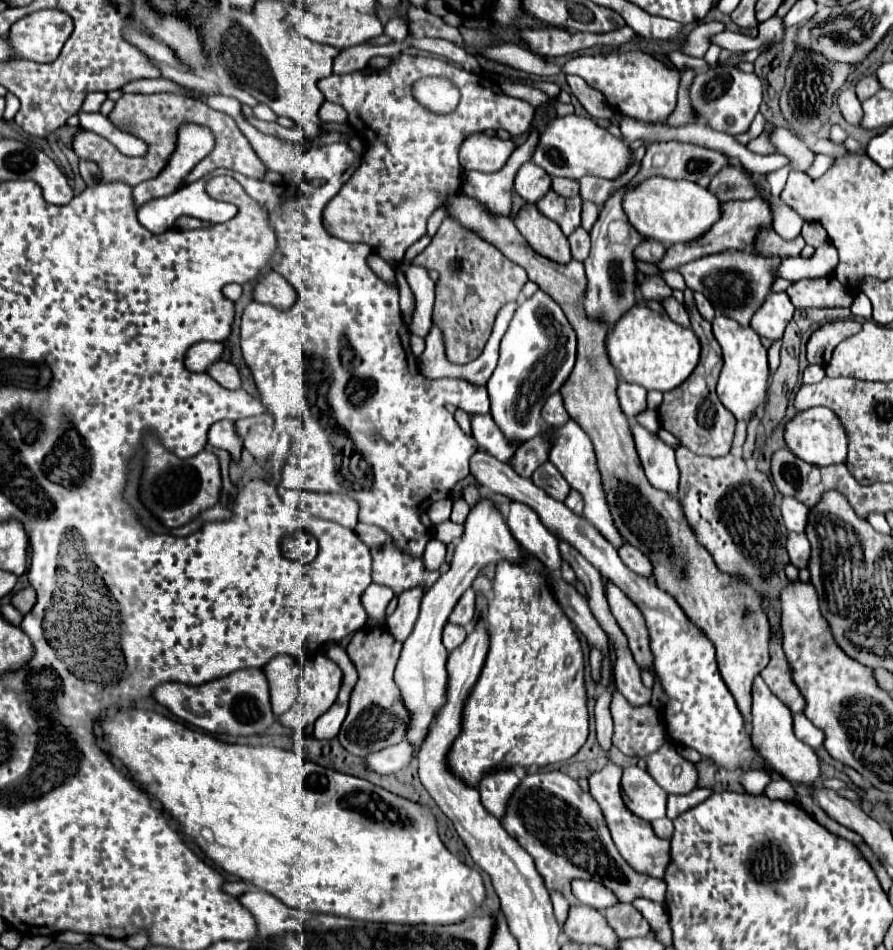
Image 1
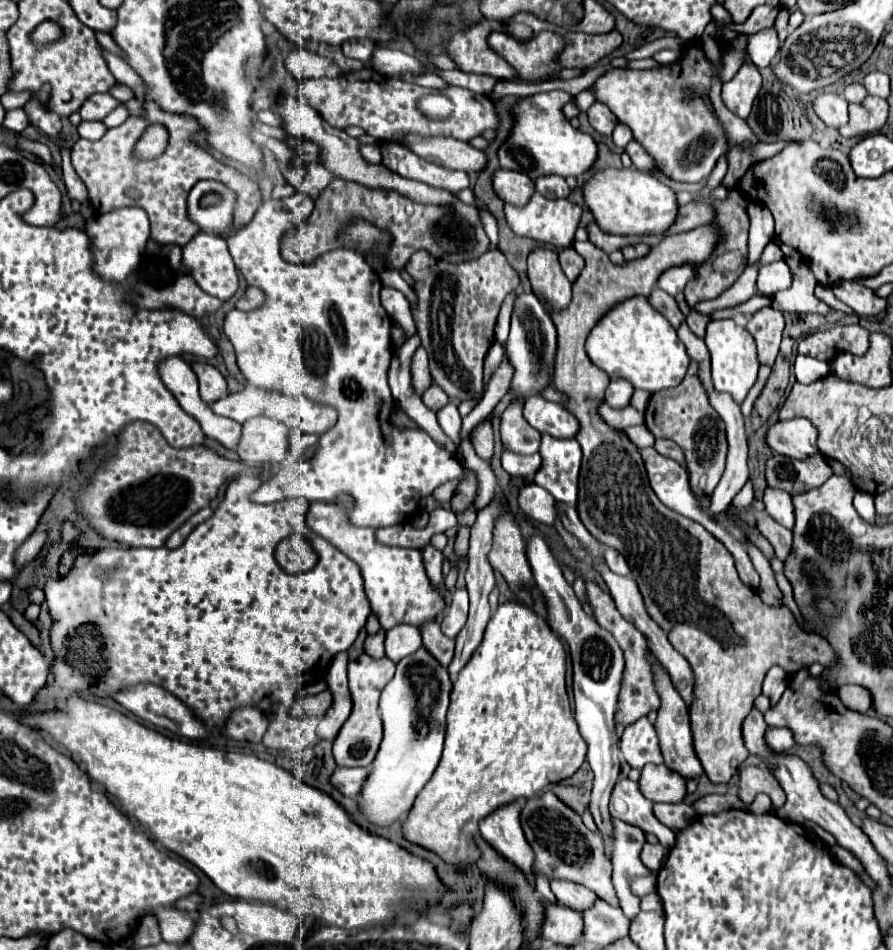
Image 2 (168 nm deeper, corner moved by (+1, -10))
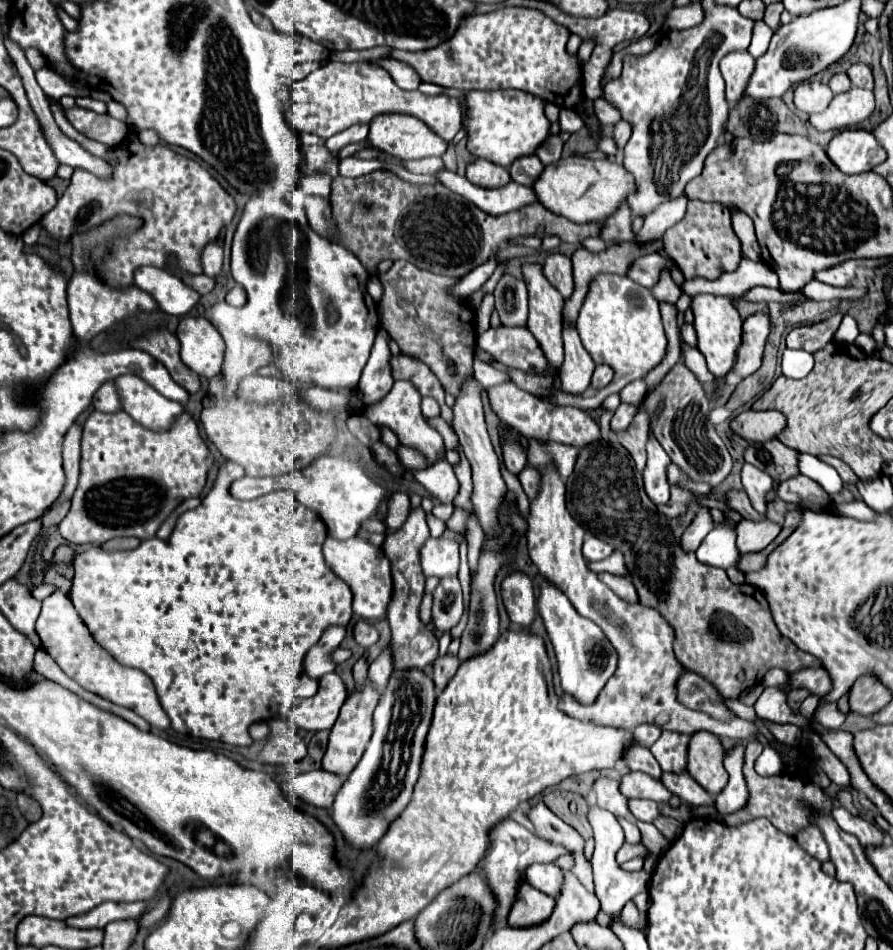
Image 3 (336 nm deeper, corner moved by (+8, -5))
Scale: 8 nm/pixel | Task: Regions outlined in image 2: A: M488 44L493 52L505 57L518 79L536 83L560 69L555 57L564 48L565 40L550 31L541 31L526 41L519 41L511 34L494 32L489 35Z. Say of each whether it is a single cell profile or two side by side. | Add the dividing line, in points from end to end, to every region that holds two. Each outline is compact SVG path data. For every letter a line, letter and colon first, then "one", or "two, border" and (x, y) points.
A: one

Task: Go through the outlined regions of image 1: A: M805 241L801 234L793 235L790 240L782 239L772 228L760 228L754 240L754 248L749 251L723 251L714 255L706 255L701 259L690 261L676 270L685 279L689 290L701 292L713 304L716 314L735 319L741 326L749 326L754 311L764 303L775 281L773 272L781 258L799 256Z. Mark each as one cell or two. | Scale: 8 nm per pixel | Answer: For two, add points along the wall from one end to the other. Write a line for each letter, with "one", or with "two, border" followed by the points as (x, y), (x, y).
A: two, border (752, 249), (758, 254), (766, 256), (775, 255), (780, 258)

